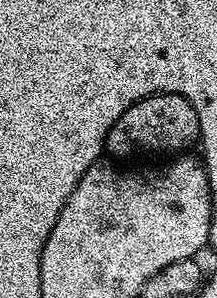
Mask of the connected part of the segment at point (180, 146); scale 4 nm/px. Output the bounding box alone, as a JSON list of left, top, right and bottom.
[105,93,200,159]

